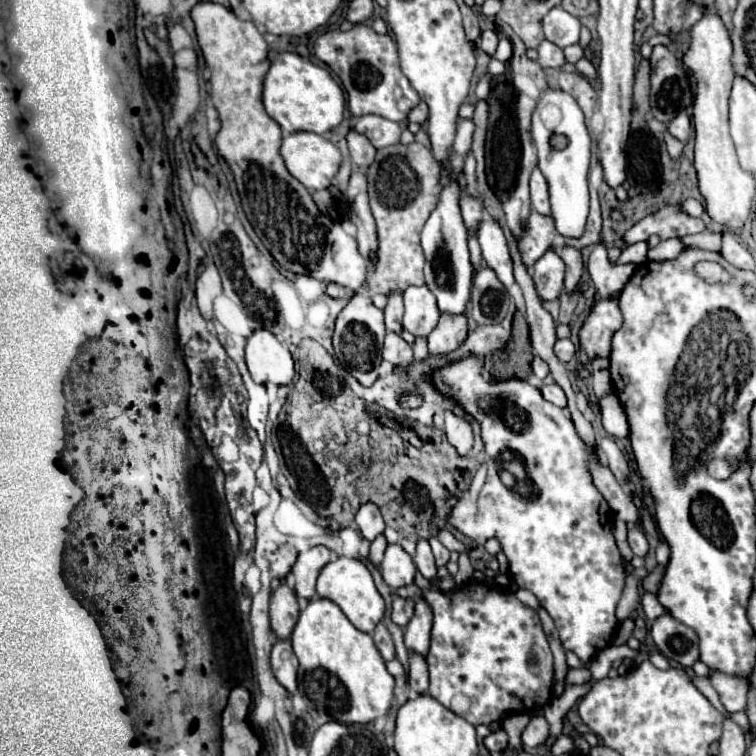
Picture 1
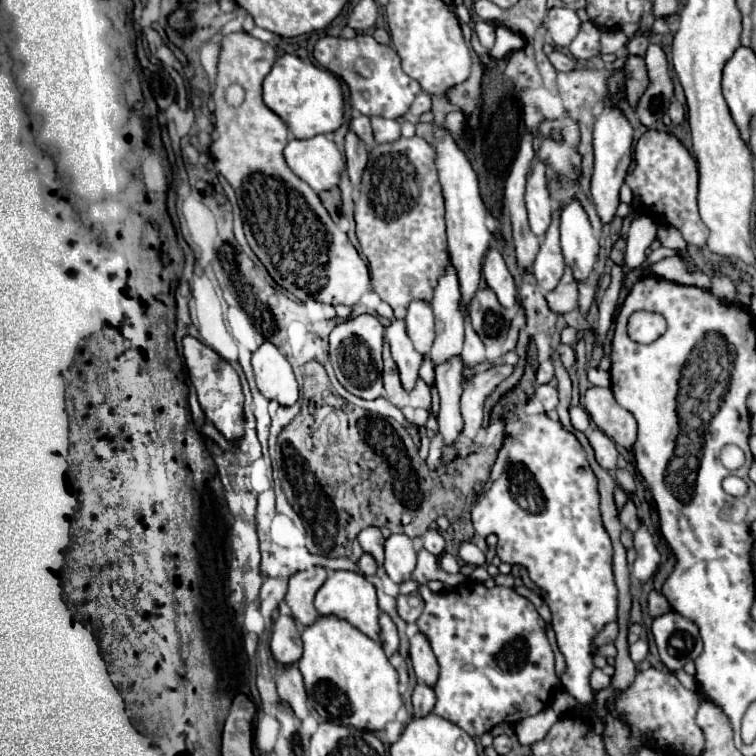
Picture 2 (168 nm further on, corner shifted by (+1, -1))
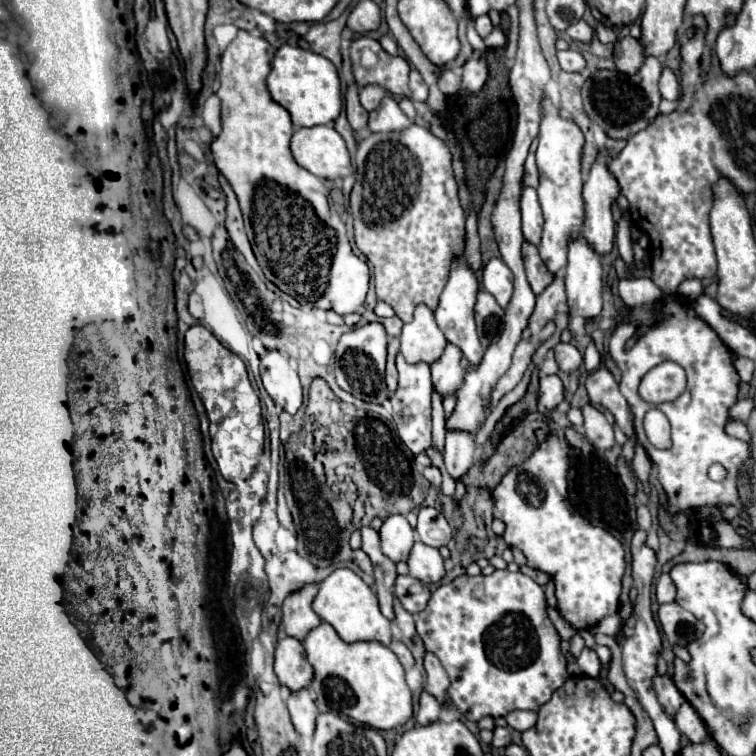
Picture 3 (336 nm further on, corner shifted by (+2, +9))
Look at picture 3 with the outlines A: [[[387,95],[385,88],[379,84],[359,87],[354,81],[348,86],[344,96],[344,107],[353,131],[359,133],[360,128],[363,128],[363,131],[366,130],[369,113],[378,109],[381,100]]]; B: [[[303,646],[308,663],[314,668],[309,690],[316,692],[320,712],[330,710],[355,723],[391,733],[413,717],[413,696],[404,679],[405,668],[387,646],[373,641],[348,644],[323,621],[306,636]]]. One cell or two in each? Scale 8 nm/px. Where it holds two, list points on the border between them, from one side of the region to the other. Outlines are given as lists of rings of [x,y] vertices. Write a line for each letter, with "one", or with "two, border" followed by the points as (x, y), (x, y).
A: two, border (359, 87), (359, 101), (369, 112)
B: one

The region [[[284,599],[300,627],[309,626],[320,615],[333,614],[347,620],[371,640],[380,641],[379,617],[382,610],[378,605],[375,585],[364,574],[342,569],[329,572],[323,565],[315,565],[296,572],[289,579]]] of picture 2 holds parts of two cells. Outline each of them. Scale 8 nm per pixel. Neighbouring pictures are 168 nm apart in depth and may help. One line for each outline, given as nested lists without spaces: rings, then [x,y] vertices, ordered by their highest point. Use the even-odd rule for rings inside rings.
[[[315,565],[296,572],[289,579],[284,599],[290,606],[290,614],[300,627],[309,626],[320,616],[315,609],[314,597],[327,579],[327,575],[329,575],[327,568],[323,565]]]
[[[342,569],[330,571],[327,579],[315,594],[314,605],[320,615],[333,614],[343,618],[371,640],[380,641],[379,617],[382,610],[378,605],[375,585],[369,582],[364,574]]]

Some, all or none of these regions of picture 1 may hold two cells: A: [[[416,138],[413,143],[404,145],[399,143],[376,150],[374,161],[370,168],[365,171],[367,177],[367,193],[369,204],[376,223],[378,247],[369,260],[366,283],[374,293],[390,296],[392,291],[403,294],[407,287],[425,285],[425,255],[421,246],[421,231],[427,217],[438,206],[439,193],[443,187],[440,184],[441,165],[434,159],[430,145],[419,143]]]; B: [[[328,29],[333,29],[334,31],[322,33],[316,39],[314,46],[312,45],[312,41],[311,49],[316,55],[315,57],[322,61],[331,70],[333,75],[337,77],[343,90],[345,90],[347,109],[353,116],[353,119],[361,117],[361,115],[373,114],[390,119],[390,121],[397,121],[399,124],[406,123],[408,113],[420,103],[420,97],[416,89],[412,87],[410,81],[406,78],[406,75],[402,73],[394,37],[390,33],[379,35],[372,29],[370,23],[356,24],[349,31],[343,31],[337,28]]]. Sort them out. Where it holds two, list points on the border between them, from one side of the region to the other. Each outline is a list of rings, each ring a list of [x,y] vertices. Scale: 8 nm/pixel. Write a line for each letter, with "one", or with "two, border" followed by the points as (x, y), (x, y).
A: one
B: one

